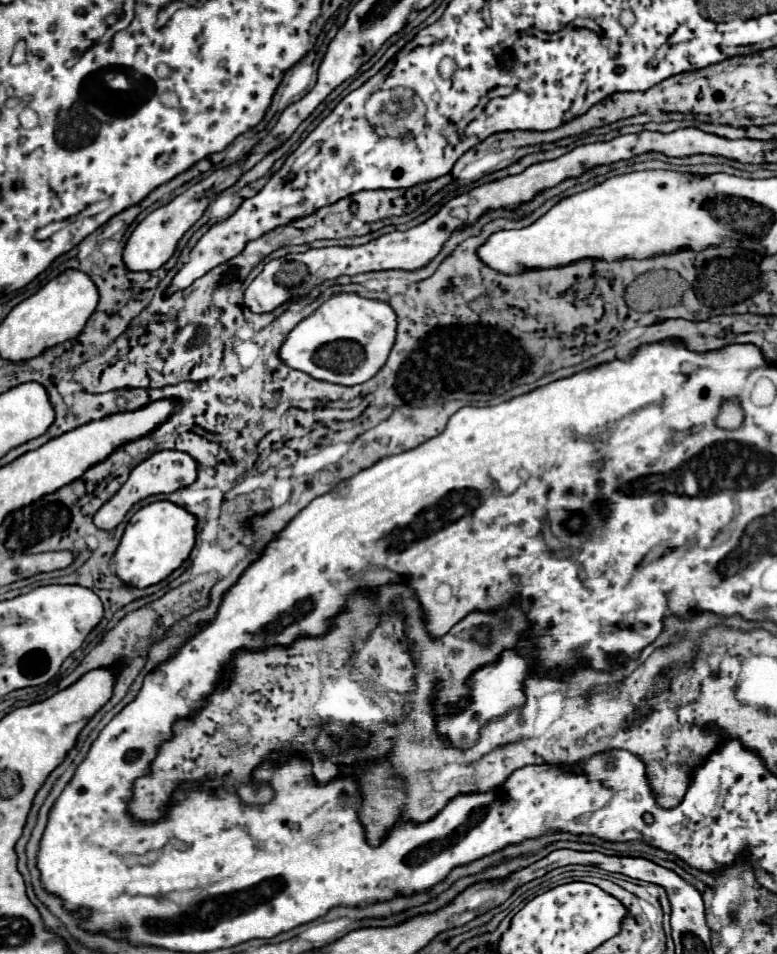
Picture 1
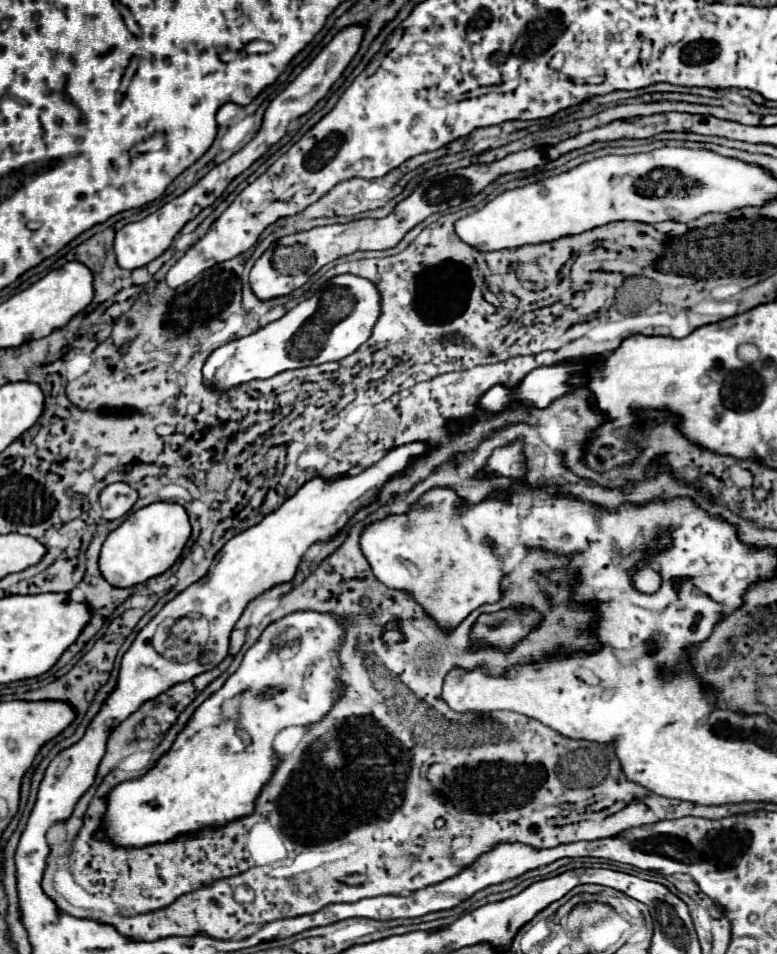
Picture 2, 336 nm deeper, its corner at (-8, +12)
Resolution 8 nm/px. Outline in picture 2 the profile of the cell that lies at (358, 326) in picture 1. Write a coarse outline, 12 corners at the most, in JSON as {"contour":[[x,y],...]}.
{"contour":[[334,276],[280,320],[216,348],[228,390],[338,362],[372,336],[374,282]]}

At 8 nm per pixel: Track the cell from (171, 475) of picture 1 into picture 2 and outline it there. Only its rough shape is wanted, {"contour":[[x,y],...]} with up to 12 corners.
{"contour":[[126,482],[100,494],[106,520],[122,518],[138,500]]}

